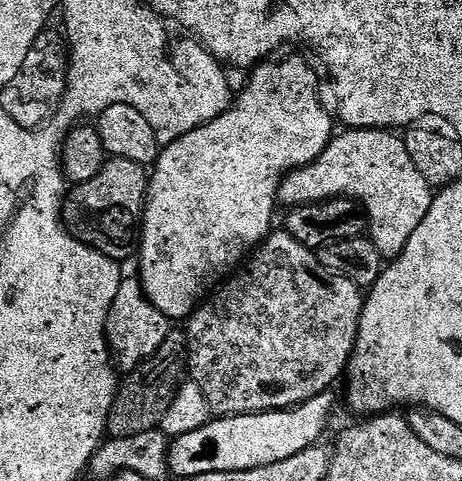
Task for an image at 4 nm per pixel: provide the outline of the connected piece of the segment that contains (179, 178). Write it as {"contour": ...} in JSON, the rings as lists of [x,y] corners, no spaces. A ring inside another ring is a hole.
{"contour":[[[303,58],[275,61],[264,60],[250,71],[245,90],[217,120],[209,120],[209,124],[162,147],[150,171],[137,274],[147,299],[166,318],[190,318],[200,303],[236,269],[234,266],[239,261],[240,265],[272,233],[270,220],[277,205],[279,185],[292,170],[315,162],[331,142],[333,114],[323,107],[314,68]]]}

